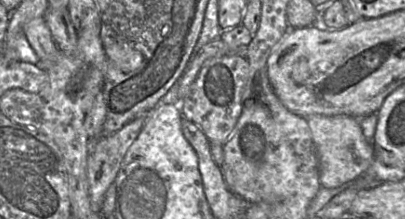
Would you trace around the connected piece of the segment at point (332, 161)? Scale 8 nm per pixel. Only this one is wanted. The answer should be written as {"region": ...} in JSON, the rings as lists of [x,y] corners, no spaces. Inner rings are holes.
{"region":[[[346,115],[307,117],[319,163],[321,187],[336,188],[361,177],[373,160],[372,142],[366,139],[360,126],[360,118]]]}

